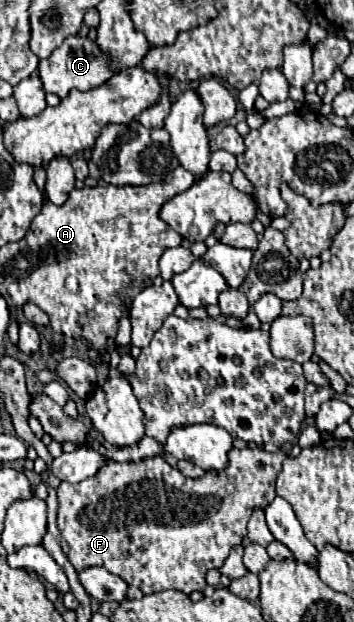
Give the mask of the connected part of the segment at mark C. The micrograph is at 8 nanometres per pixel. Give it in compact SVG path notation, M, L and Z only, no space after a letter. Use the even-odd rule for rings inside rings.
M82 36L66 38L66 42L62 42L62 46L58 46L50 54L50 58L40 60L38 72L40 72L40 78L44 82L44 90L58 94L60 98L66 98L72 88L90 90L90 88L102 86L104 82L108 82L116 74L116 70L112 70L110 54L106 54L94 40L82 38Z

